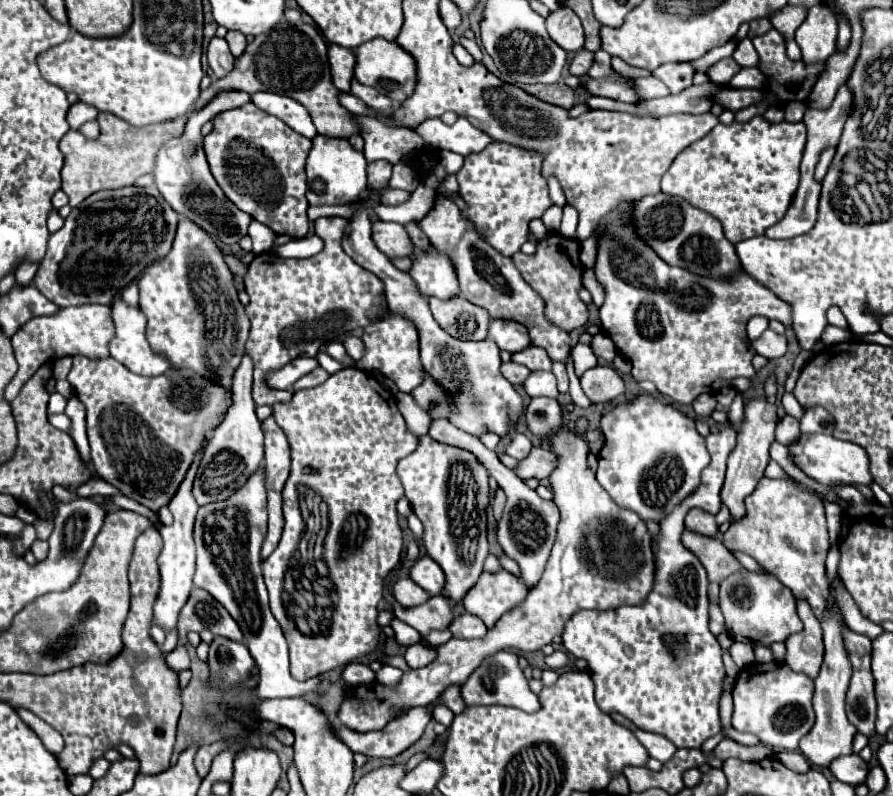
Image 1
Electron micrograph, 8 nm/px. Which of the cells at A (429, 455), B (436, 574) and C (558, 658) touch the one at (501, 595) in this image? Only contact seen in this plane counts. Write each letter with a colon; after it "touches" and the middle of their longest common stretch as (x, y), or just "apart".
A: touches (470, 587)
B: apart
C: apart

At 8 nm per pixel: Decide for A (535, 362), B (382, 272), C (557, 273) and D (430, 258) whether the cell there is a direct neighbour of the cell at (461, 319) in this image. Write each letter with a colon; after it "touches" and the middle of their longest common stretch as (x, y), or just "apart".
A: apart
B: touches (452, 335)
C: apart
D: touches (442, 299)

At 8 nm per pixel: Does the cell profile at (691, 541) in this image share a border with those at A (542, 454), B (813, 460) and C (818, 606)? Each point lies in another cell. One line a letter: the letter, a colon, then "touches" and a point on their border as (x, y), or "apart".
A: apart
B: apart
C: touches (724, 545)

